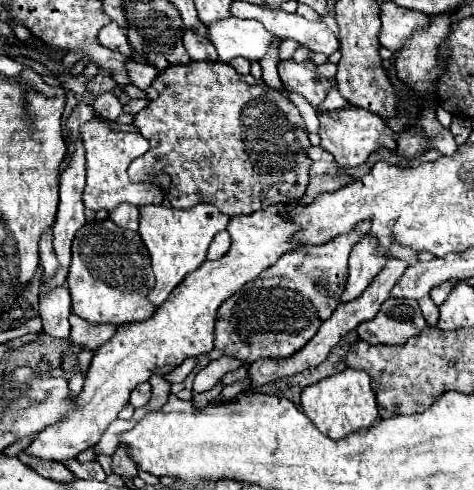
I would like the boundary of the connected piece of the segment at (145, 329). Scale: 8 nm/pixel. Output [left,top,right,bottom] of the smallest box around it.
[25,205,299,463]

